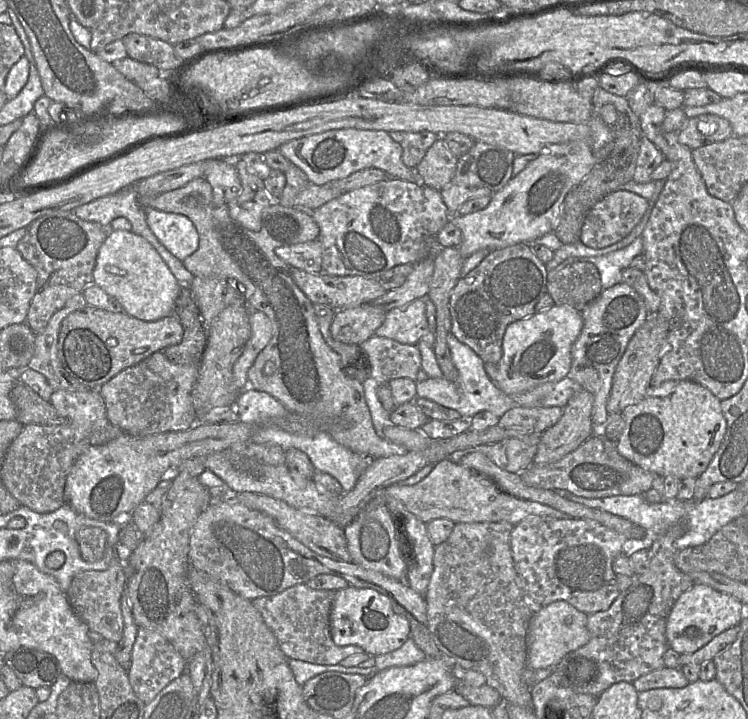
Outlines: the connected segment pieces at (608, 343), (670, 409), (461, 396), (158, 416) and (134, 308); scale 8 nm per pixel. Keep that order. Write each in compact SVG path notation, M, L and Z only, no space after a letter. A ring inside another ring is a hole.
M619 282L604 289L581 311L581 315L583 327L572 346L572 363L567 376L593 395L592 422L595 428L602 428L609 417L606 405L616 366L634 333L649 317L649 312L637 291Z
M671 380L659 386L650 385L640 402L626 407L621 412L625 427L616 441L617 450L632 463L657 476L698 478L707 469L726 432L727 422L720 403L721 400L707 388L692 381Z
M451 332L447 334L447 344L453 364L458 370L456 381L442 378L428 378L424 381L416 380L417 396L432 400L442 406L459 412L462 418L471 419L482 411L490 411L499 418L515 406L510 395L506 395L490 379L484 368L484 361L469 346L461 343Z
M163 351L152 353L139 363L123 369L99 388L105 403L107 420L123 432L135 436L190 430L197 423L197 415L192 403L192 391L198 375L199 363L176 364L171 362Z
M114 229L108 231L97 253L93 283L114 296L121 303L123 312L145 321L175 315L181 287L167 264L145 238L132 230Z

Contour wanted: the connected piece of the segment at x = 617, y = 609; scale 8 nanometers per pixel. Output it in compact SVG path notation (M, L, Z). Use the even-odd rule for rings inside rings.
M678 523L658 535L648 549L648 570L635 575L631 586L621 591L607 610L588 615L589 641L568 653L553 668L563 686L577 693L599 696L615 683L633 683L640 676L664 667L663 655L669 648L666 639L667 617L681 594L695 584L674 563L675 541L685 531L684 524Z

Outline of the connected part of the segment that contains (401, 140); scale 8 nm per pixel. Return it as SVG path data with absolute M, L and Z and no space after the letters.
M390 131L389 136L402 147L402 162L405 166L415 169L425 156L428 149L440 137L429 131L403 132Z

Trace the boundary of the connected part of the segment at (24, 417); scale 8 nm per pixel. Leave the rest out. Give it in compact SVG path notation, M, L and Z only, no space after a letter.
M16 380L11 391L10 399L16 409L16 420L23 425L60 425L65 419L59 416L50 401L43 399L31 387Z

